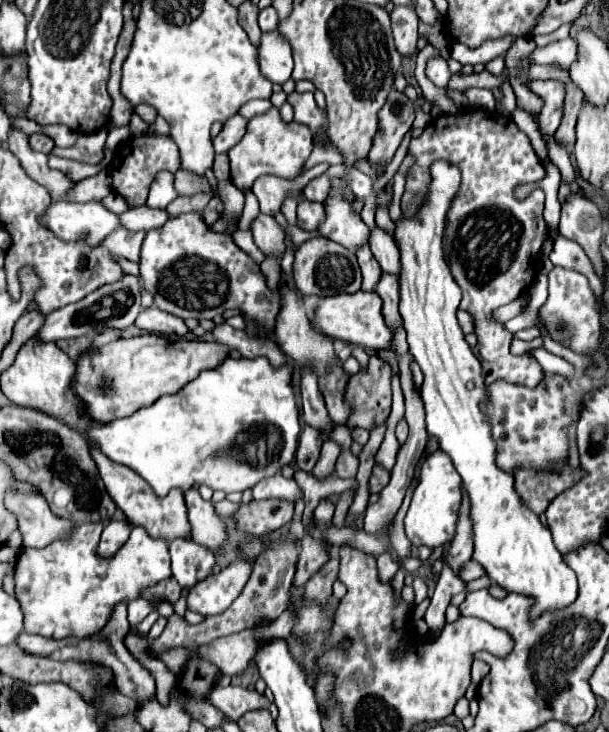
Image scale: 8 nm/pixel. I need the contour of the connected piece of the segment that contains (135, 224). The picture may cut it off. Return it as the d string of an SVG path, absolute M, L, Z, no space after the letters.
M137 206L137 208L131 208L121 214L121 222L129 230L159 228L167 222L167 218L169 218L167 210L157 210L157 208L149 208L149 206Z

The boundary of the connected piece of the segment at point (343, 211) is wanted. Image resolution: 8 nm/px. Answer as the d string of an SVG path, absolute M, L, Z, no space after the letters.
M333 190L325 198L325 220L319 224L319 234L355 250L357 244L367 244L369 228L353 210L353 202L345 200L341 192Z

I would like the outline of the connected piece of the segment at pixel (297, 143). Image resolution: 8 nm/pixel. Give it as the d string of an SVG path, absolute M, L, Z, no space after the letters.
M273 106L265 114L253 116L247 124L247 132L241 138L241 142L229 150L231 180L239 190L243 190L251 188L253 182L263 174L297 178L303 172L305 160L309 158L311 150L313 150L313 140L309 128L297 122L285 122L279 116L279 108Z

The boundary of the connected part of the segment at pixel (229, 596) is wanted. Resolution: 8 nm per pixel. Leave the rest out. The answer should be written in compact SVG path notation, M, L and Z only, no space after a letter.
M237 558L217 576L207 576L197 582L187 598L187 608L203 616L221 614L239 596L253 572L253 560Z

